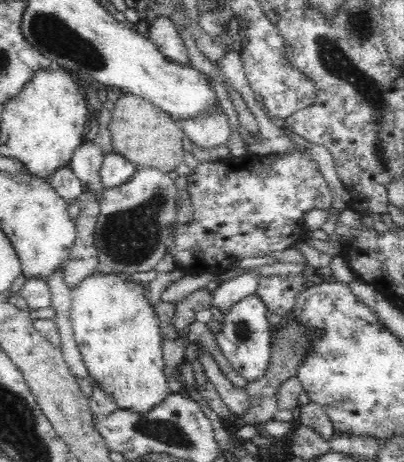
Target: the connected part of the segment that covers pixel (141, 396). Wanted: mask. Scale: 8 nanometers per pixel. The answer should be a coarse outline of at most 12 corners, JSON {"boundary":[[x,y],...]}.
{"boundary":[[95,271],[72,289],[74,340],[118,409],[171,393],[147,286]]}

